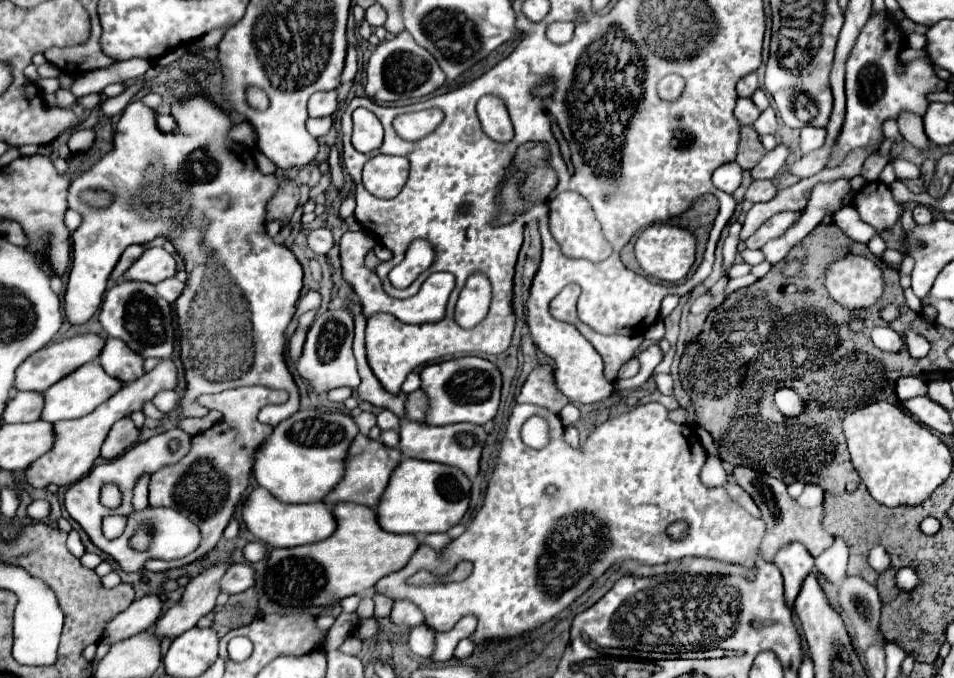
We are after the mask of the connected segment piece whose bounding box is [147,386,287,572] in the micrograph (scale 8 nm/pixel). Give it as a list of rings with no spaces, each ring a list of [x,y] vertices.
[[[249,386],[249,388],[235,388],[225,390],[221,394],[201,396],[197,404],[207,406],[209,410],[219,410],[223,414],[221,422],[211,426],[209,430],[191,438],[191,450],[183,456],[177,464],[163,466],[151,476],[149,482],[149,504],[151,506],[167,506],[179,512],[185,512],[199,528],[201,528],[201,546],[181,558],[181,560],[155,560],[147,562],[147,570],[151,572],[165,572],[171,568],[183,568],[207,552],[211,552],[223,536],[225,526],[229,524],[233,510],[249,486],[253,454],[263,444],[263,440],[271,434],[271,426],[261,424],[257,420],[259,410],[271,402],[285,402],[287,392],[267,390],[263,386]]]

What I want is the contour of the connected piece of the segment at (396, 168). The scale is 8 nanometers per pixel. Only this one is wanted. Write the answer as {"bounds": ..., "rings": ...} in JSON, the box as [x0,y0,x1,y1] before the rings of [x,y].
{"bounds":[363,156,409,198],"rings":[[[375,156],[363,168],[363,184],[377,198],[395,198],[407,182],[409,162],[399,156]]]}

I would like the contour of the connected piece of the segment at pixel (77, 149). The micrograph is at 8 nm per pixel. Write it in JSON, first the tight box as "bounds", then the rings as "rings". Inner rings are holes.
{"bounds":[69,128,95,154],"rings":[[[77,128],[71,138],[69,138],[69,148],[71,152],[75,154],[85,154],[91,146],[93,146],[93,138],[95,138],[95,132],[89,130],[89,128]]]}

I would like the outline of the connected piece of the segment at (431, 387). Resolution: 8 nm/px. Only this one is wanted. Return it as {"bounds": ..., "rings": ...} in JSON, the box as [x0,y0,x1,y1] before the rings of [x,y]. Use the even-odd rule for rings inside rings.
{"bounds":[421,356,501,424],"rings":[[[463,356],[441,364],[425,366],[421,370],[421,390],[429,398],[425,414],[427,424],[455,424],[455,422],[485,424],[493,420],[493,416],[497,414],[501,374],[489,360],[477,356]]]}

